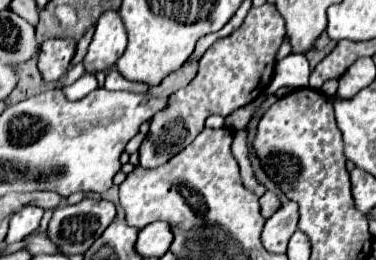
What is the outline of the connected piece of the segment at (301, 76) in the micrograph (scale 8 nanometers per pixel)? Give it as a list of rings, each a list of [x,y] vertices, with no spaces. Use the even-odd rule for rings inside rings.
[[[287,55],[281,59],[275,67],[273,79],[271,79],[271,89],[277,87],[289,87],[289,89],[299,89],[309,85],[309,63],[305,55]]]

